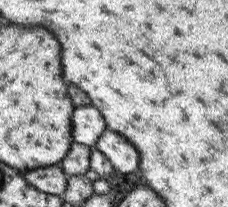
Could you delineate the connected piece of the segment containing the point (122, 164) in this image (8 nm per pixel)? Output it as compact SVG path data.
M106 128L101 138L96 141L94 148L101 151L114 170L121 174L130 174L139 165L137 149L123 135L117 135L117 132L109 128Z

